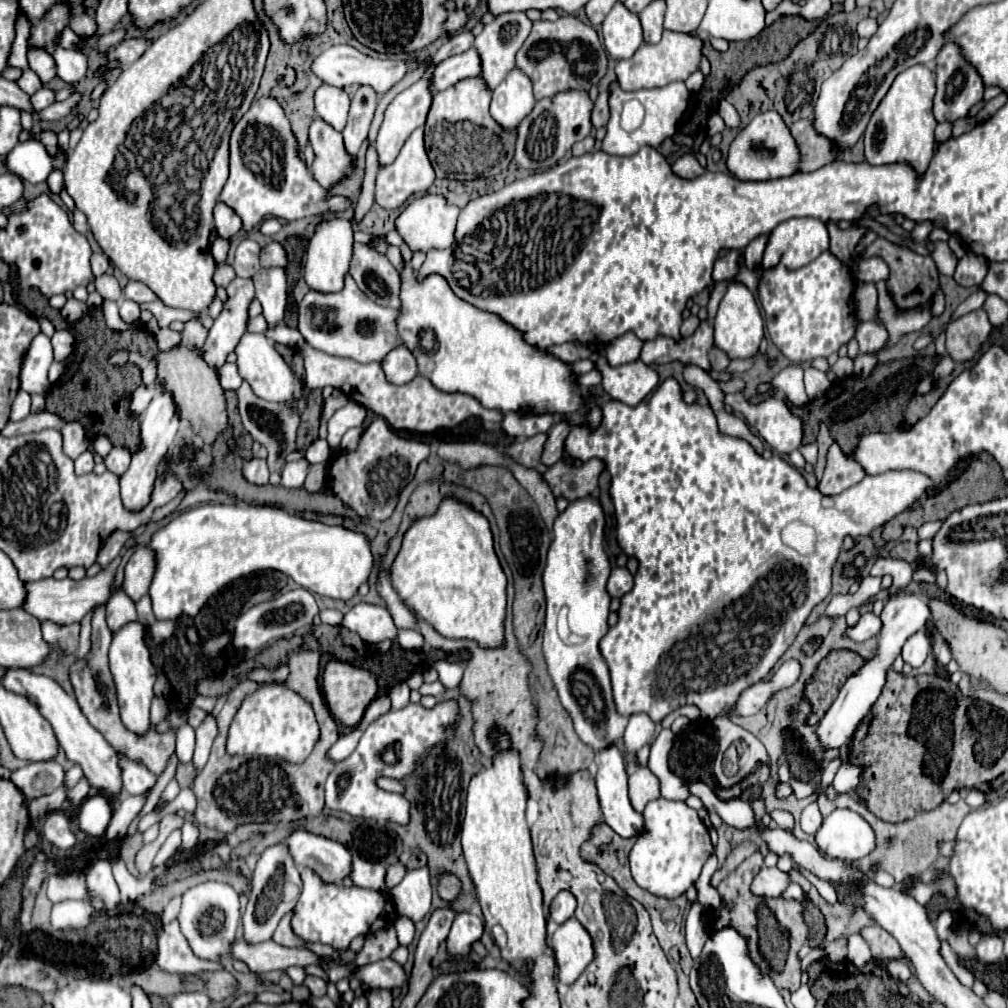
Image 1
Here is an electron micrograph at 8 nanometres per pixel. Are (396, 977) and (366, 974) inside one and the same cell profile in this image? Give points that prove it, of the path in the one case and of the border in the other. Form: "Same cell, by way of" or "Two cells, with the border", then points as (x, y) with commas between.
Same cell, by way of (381, 975)

